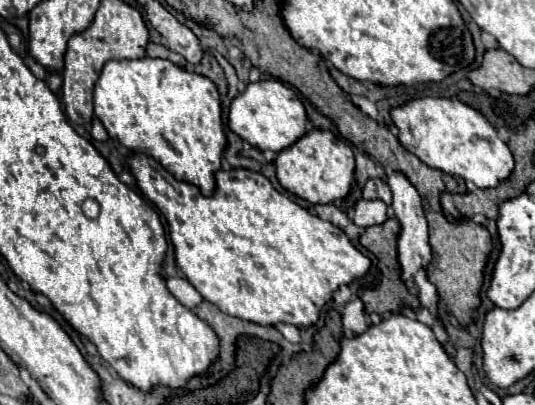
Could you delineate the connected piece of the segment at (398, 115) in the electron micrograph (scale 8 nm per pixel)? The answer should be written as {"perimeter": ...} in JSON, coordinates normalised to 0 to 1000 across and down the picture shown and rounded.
{"perimeter":[[[770,244],[755,264],[733,269],[733,299],[748,323],[748,353],[789,402],[837,432],[860,437],[897,467],[935,457],[953,437],[961,417],[957,373],[931,338],[931,323],[908,299],[901,279],[856,244]]]}

